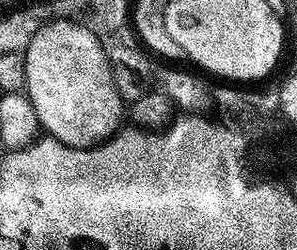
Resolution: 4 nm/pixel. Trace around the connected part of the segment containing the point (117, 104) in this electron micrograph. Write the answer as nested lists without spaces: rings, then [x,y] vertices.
[[[55,20],[40,27],[24,53],[24,92],[36,108],[39,127],[58,142],[81,150],[111,138],[124,122],[124,103],[112,80],[108,50],[102,46],[80,23]]]

